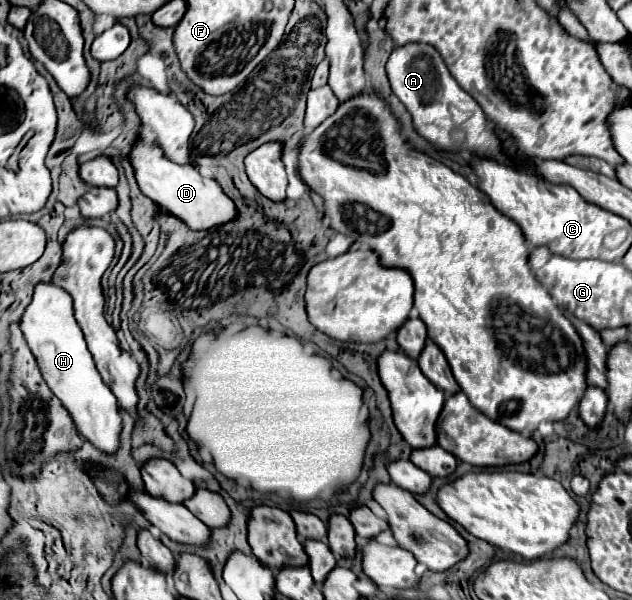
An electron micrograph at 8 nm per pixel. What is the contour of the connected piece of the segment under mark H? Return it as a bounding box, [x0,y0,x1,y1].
[21,285,121,453]

